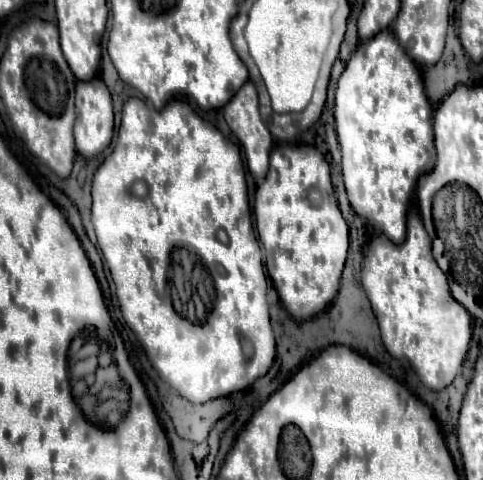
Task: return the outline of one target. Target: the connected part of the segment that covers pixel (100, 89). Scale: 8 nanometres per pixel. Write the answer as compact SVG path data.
M96 76L76 84L76 150L84 158L98 156L112 140L114 110L106 84Z

